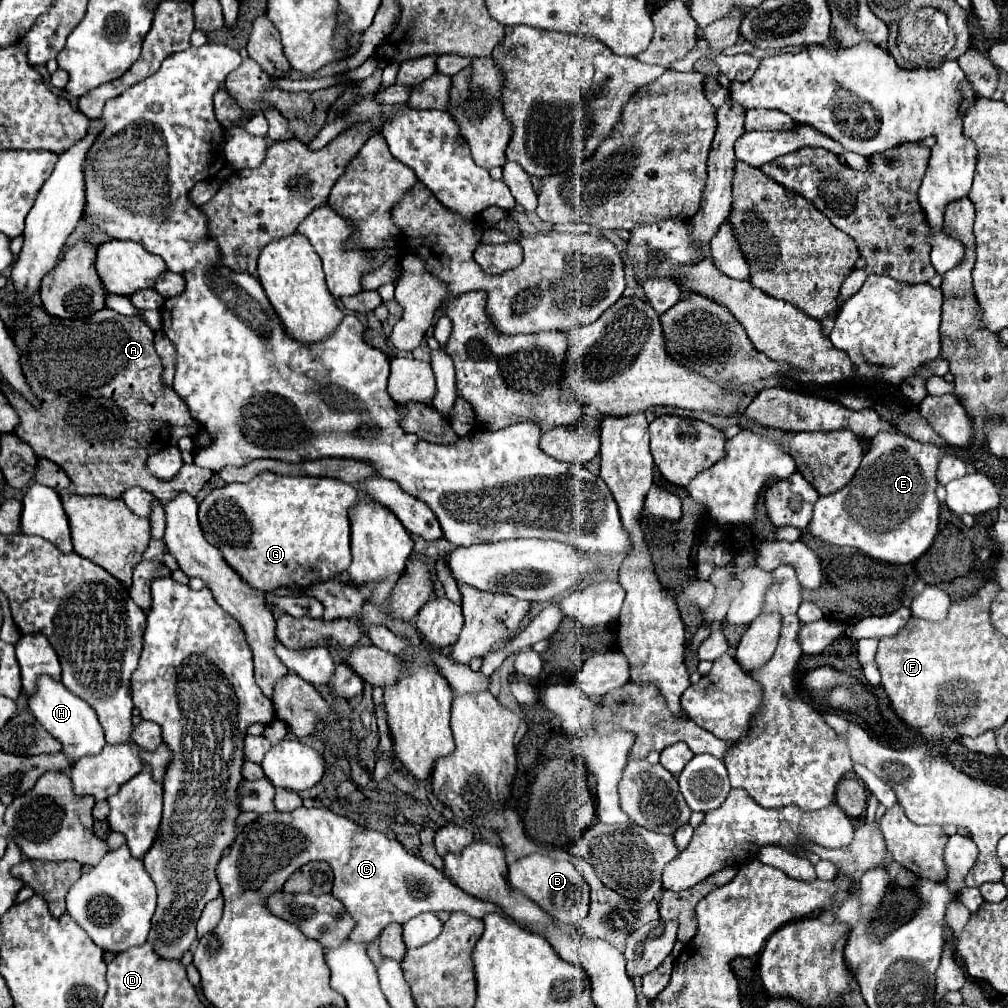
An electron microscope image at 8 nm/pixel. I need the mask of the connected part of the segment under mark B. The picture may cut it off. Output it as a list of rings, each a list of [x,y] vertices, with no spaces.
[[[530,854],[508,866],[508,880],[524,896],[536,902],[546,914],[564,924],[578,924],[588,916],[590,910],[590,890],[582,874],[568,860],[554,860],[544,854]]]

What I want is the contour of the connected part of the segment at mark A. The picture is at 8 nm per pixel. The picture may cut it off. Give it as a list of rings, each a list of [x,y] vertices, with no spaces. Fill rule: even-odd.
[[[34,308],[30,316],[16,320],[10,334],[22,352],[20,362],[24,376],[30,388],[36,390],[40,398],[40,410],[34,410],[24,398],[20,398],[18,392],[12,392],[4,384],[4,394],[8,396],[10,404],[16,408],[20,416],[16,436],[28,442],[34,448],[34,452],[42,458],[34,482],[40,482],[56,490],[66,490],[70,488],[72,480],[76,494],[106,496],[106,498],[120,498],[122,492],[126,492],[128,488],[140,486],[146,488],[150,494],[154,494],[162,504],[176,498],[178,492],[188,492],[190,496],[196,496],[208,484],[208,482],[156,482],[154,474],[150,474],[146,468],[148,456],[156,454],[164,446],[160,434],[162,428],[168,426],[168,422],[178,422],[176,426],[180,426],[182,422],[182,426],[188,426],[194,424],[196,420],[190,416],[186,402],[174,392],[174,388],[162,382],[164,364],[154,350],[154,330],[148,328],[148,324],[140,316],[128,316],[122,320],[122,314],[116,314],[110,308],[102,308],[82,320],[56,320],[48,316],[44,308]]]

